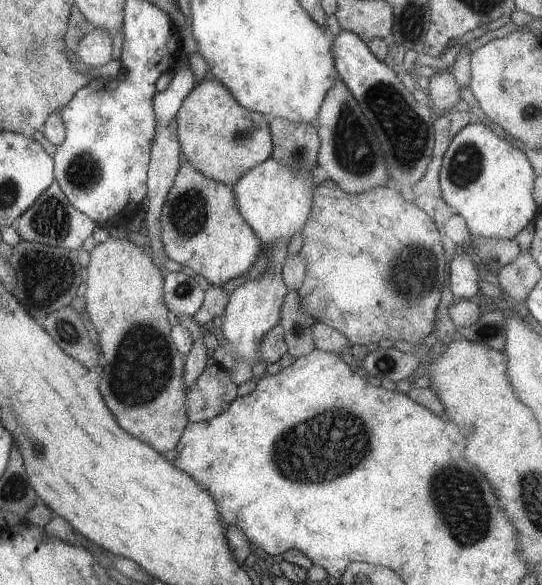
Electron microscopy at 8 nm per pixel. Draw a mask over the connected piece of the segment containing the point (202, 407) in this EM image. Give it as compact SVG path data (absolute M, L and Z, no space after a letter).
M209 361L185 391L186 418L189 422L207 421L224 412L236 396L230 374Z

